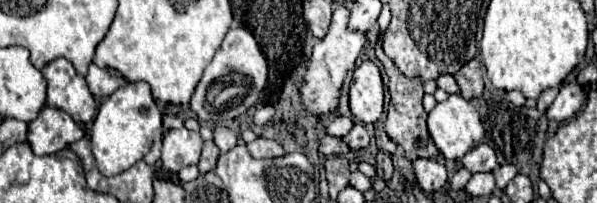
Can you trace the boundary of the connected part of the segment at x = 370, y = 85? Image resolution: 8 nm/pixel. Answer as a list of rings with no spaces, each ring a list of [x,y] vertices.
[[[363,61],[351,81],[351,113],[363,123],[375,123],[383,115],[383,81],[373,61]]]

